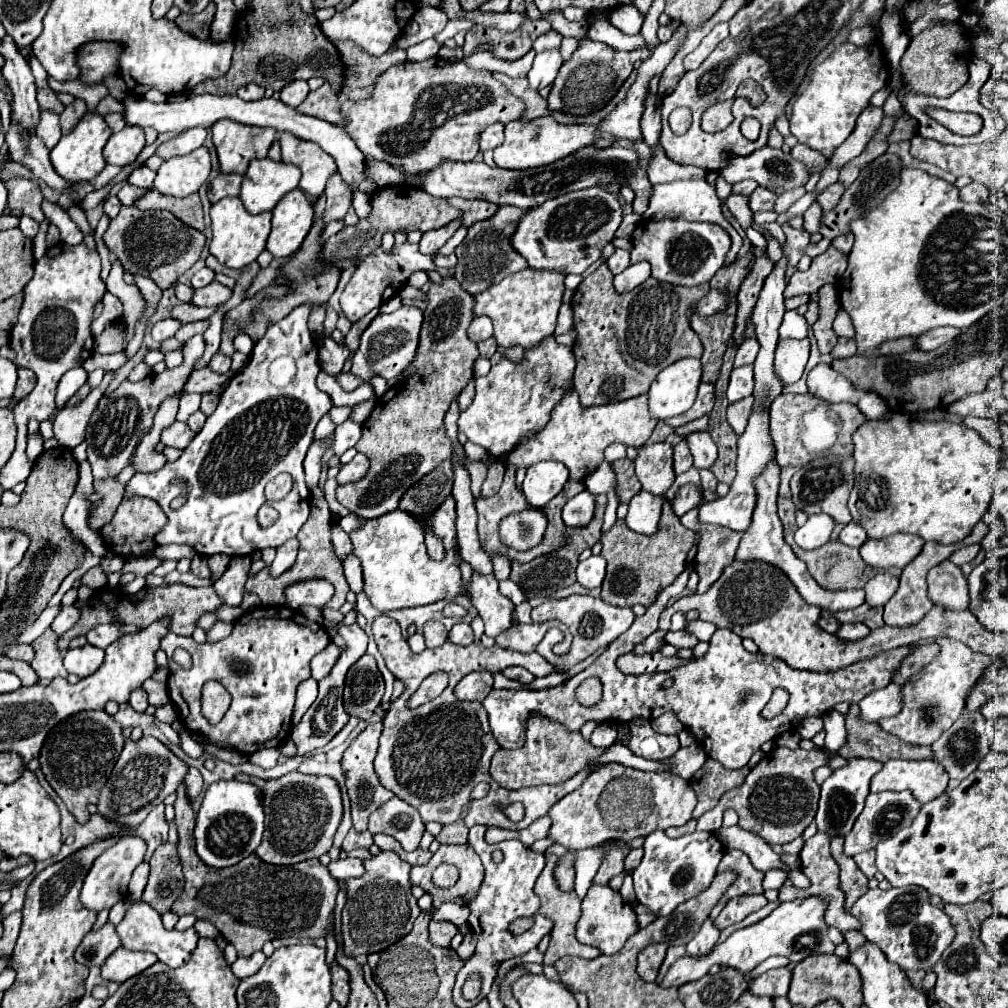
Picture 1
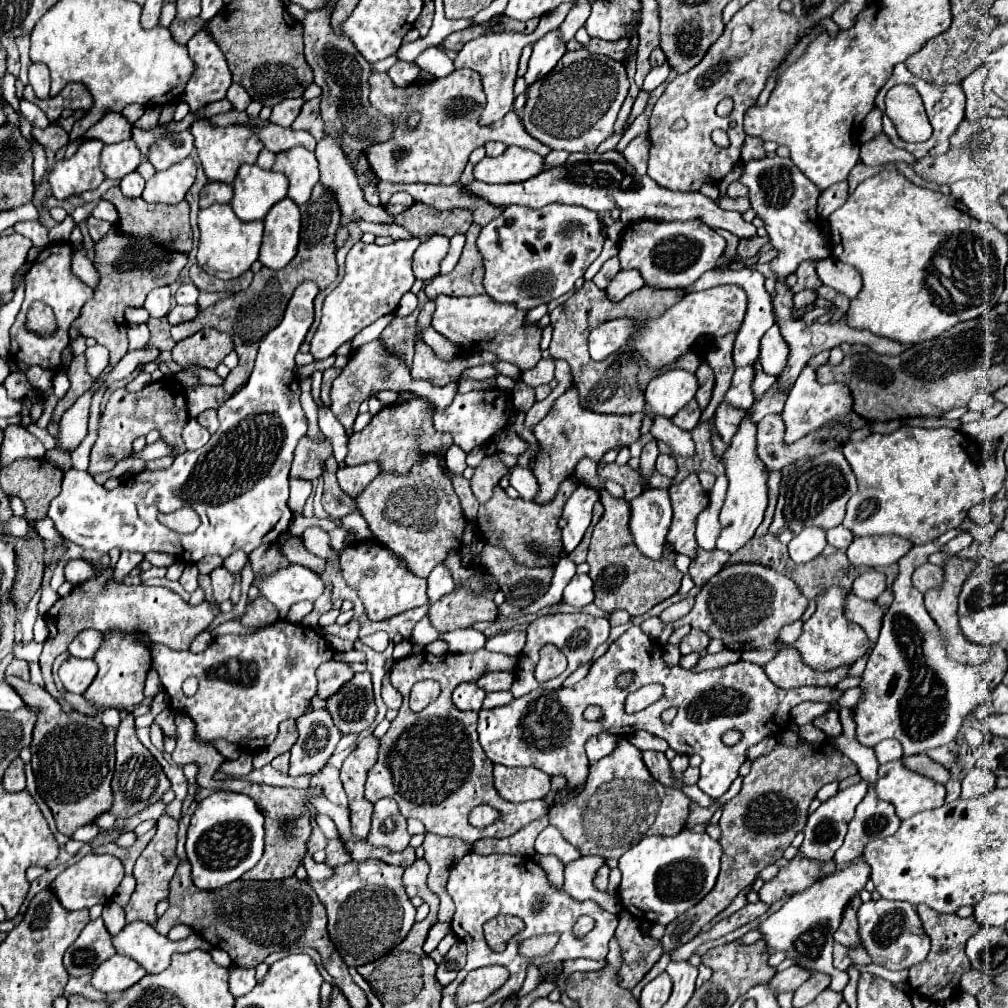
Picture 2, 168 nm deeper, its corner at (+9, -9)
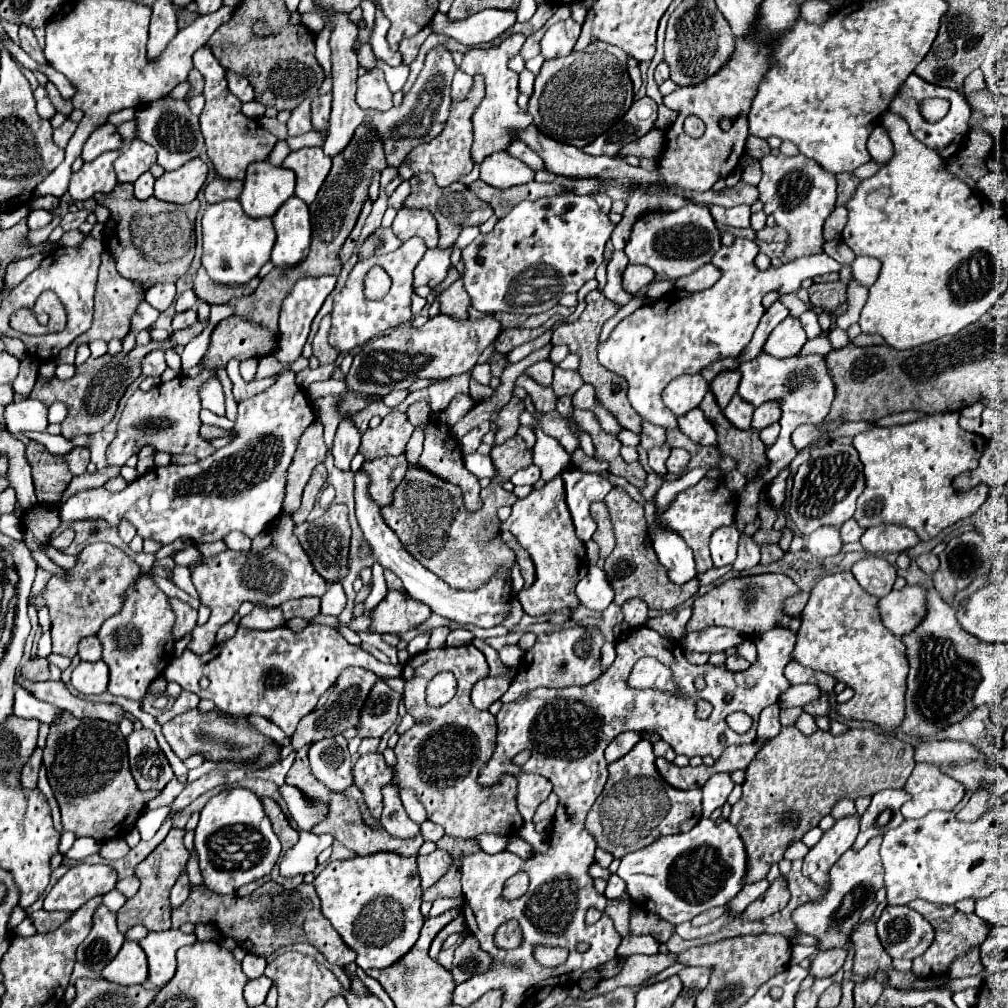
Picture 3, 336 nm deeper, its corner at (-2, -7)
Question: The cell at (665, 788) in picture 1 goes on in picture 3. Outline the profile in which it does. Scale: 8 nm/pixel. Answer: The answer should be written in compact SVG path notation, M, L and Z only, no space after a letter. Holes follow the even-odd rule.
M643 738L627 756L609 764L609 780L587 816L585 826L595 836L597 846L611 852L615 858L623 858L627 852L635 852L635 850L655 842L661 836L689 832L701 820L701 790L685 790L683 792L683 790L671 788L665 780L661 780L653 762L655 762L653 744Z

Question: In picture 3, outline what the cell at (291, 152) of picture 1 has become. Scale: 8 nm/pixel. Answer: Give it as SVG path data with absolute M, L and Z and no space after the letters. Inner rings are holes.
M301 148L297 152L291 152L283 166L293 170L297 176L297 188L295 196L301 198L305 204L311 204L321 188L321 184L327 178L327 172L331 168L331 158L323 154L323 148Z

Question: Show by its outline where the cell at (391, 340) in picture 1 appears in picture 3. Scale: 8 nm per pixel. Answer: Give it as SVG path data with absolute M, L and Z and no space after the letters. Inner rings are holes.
M351 418L343 420L339 424L339 430L335 434L335 442L333 442L333 448L331 448L333 458L335 458L335 466L339 470L349 470L349 464L359 450L359 442L361 442L361 434L351 424Z

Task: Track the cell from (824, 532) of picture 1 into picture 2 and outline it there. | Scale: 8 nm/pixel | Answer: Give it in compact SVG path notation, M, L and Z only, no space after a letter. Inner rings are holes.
M808 526L790 540L788 552L794 562L804 564L814 560L824 550L824 546L826 546L826 532L818 526Z

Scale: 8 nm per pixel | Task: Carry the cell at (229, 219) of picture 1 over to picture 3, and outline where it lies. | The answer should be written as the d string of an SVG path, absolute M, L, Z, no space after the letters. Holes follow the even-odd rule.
M225 200L211 204L203 214L203 258L201 266L209 278L219 284L245 284L255 278L261 266L269 260L275 230L271 218L249 218L239 200Z

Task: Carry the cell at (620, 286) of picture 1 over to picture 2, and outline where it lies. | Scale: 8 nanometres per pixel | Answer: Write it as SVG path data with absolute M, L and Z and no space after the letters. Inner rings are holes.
M622 270L622 272L618 272L616 278L608 284L606 294L608 294L608 298L612 298L614 302L618 302L618 300L622 300L624 296L628 296L630 292L634 292L634 290L638 290L638 288L642 288L642 286L644 286L644 280L642 280L642 276L640 276L638 270Z

